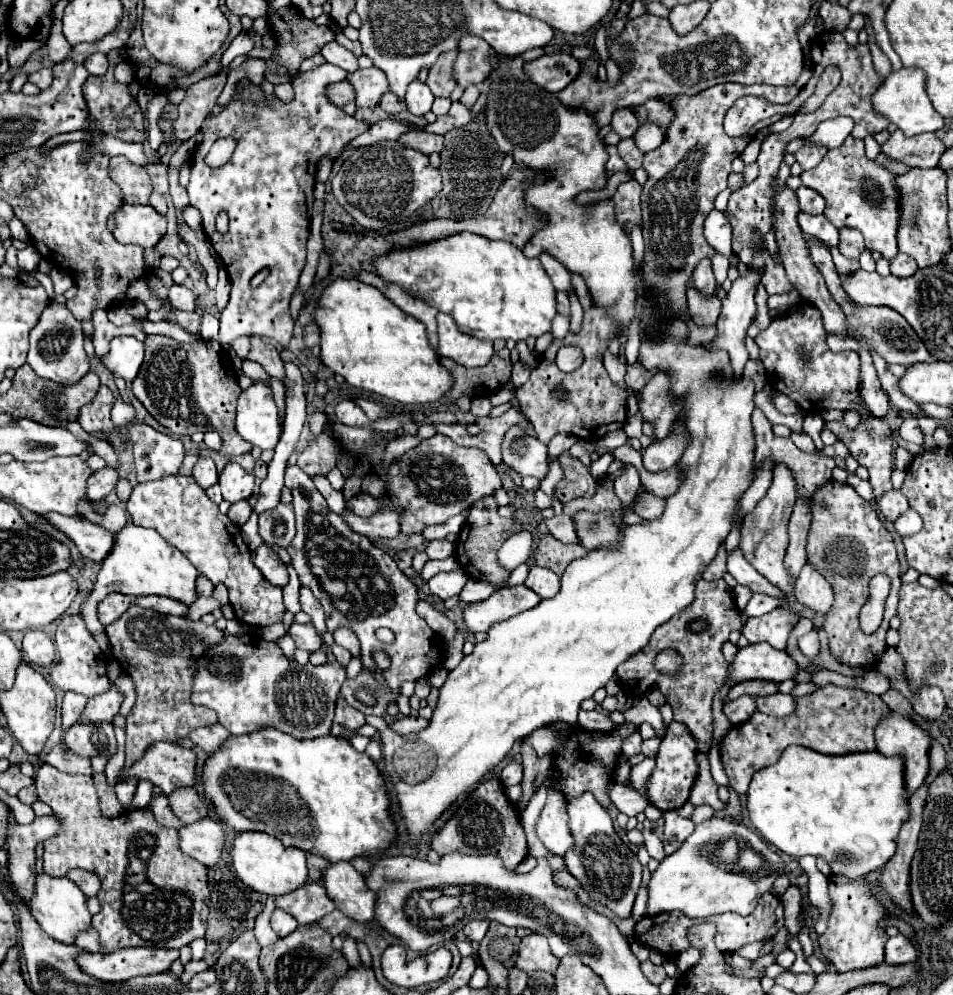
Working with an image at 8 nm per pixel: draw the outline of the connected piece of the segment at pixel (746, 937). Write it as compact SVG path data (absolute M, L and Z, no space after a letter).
M766 893L760 899L760 905L748 915L722 913L710 919L716 925L714 943L722 953L732 953L746 943L766 941L776 935L778 925L784 925L784 909L776 895Z

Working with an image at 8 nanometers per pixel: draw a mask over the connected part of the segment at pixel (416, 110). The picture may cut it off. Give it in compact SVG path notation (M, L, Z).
M416 79L414 83L410 83L404 101L406 101L406 107L408 107L410 113L414 113L418 117L424 117L434 103L434 93L430 91L430 87L426 83L420 83Z

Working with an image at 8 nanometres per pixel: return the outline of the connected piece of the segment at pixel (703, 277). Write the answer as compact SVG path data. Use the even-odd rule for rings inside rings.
M704 259L704 263L698 263L692 275L692 281L694 281L696 291L702 293L704 297L712 297L716 293L716 281L714 281L714 273L708 259Z

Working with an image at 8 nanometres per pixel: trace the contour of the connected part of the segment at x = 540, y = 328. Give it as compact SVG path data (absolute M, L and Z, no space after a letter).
M462 231L412 247L392 247L388 253L374 257L372 267L384 281L396 283L430 307L452 315L462 333L478 339L520 341L530 335L538 337L550 331L550 321L556 315L556 289L550 283L550 277L540 267L538 259L524 257L522 251L508 241L490 241L486 237Z

